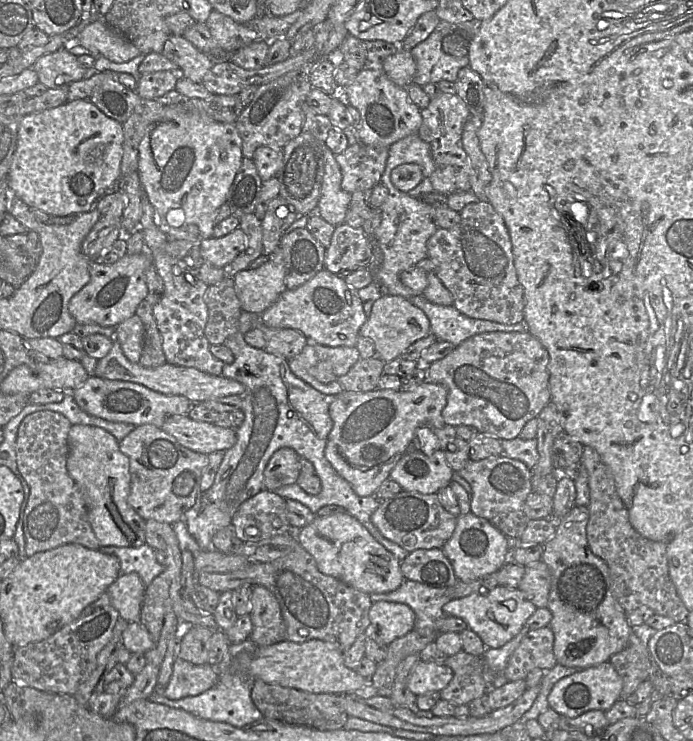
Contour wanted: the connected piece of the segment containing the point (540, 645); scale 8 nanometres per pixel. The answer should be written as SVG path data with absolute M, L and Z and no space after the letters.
M549 626L528 631L507 661L506 680L526 680L534 669L552 669L557 664L553 645L554 633Z

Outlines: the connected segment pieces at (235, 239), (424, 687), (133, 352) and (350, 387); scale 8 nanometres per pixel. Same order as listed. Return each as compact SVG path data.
M236 228L220 238L202 239L200 253L205 262L223 268L244 251L245 247L246 235L241 228Z
M419 660L409 675L408 687L416 696L440 692L452 678L452 669L443 661Z
M134 314L116 326L115 338L118 340L123 354L132 363L138 363L144 344L144 325Z
M379 357L359 359L339 378L343 391L370 392L377 389L378 380L383 373L385 362Z

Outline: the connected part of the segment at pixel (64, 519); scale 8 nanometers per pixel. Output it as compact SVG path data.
M50 410L34 412L19 425L16 462L30 488L23 520L25 557L70 543L92 550L101 547L92 529L84 497L66 467L71 426L63 414Z

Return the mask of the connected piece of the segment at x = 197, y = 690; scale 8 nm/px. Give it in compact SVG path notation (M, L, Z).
M176 657L173 671L163 694L170 700L197 696L214 687L218 681L218 671L215 667L195 665Z

